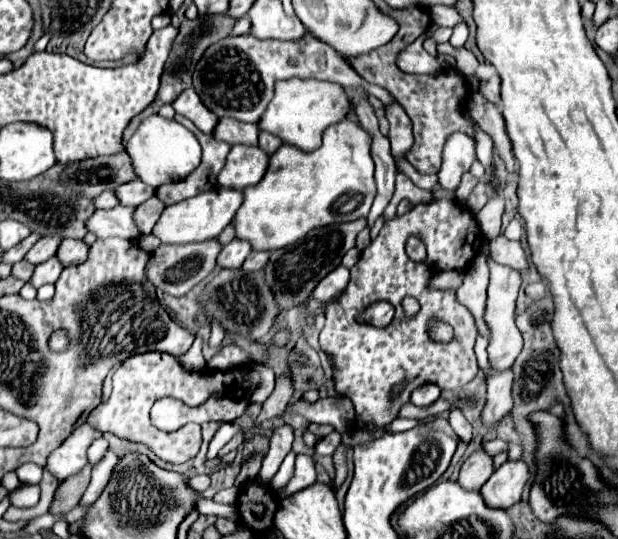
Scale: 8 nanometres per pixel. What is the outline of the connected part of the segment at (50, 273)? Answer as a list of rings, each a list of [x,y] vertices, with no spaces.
[[[51,258],[51,260],[47,260],[35,268],[31,284],[35,288],[39,288],[43,284],[53,284],[53,282],[57,282],[61,272],[63,272],[63,264],[59,264],[59,258]]]

